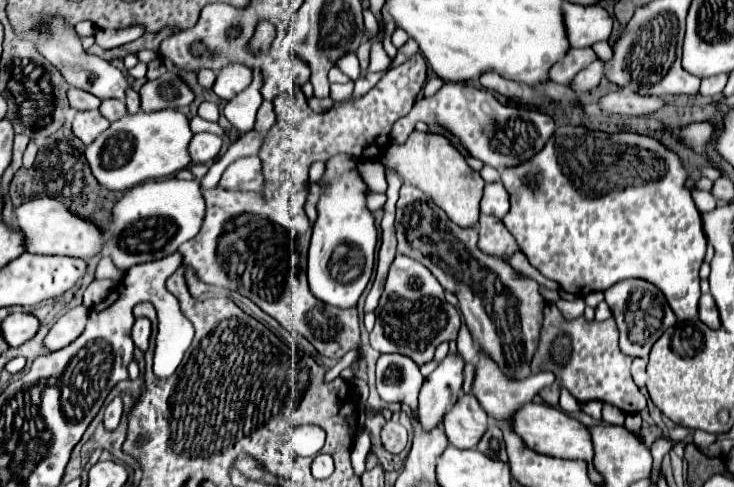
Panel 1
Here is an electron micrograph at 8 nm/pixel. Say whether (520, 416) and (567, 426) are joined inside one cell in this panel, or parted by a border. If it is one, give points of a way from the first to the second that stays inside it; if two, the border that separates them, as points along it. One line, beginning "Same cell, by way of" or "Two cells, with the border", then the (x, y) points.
Same cell, by way of (542, 425)

